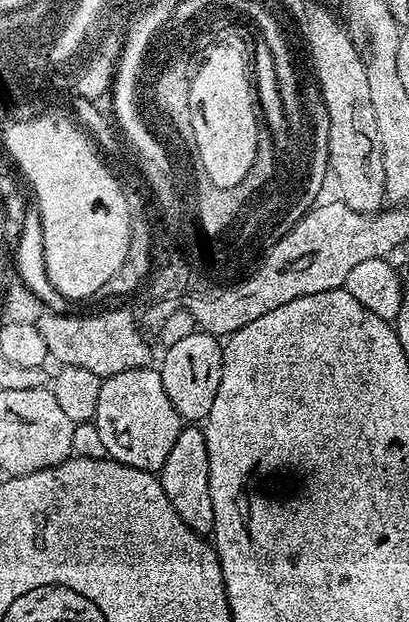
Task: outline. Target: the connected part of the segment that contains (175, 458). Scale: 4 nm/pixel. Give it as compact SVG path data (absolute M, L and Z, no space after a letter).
M188 423L181 428L174 448L166 455L166 463L158 471L162 491L170 499L170 507L178 511L182 521L190 531L201 535L211 534L214 527L214 499L210 499L210 459L206 451L203 428L196 423Z

